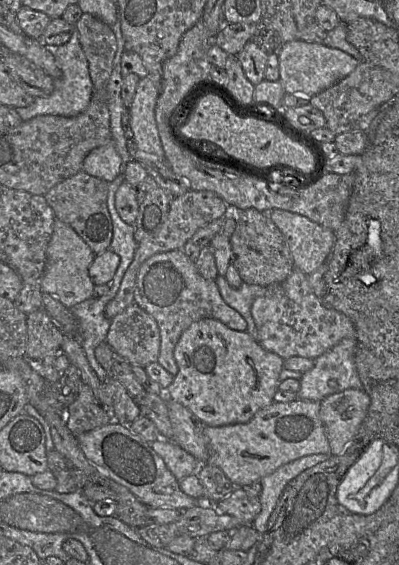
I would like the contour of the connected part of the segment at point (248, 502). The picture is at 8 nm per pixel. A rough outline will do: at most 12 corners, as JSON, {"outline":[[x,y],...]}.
{"outline":[[241,487],[214,507],[252,525],[261,510],[259,499]]}

